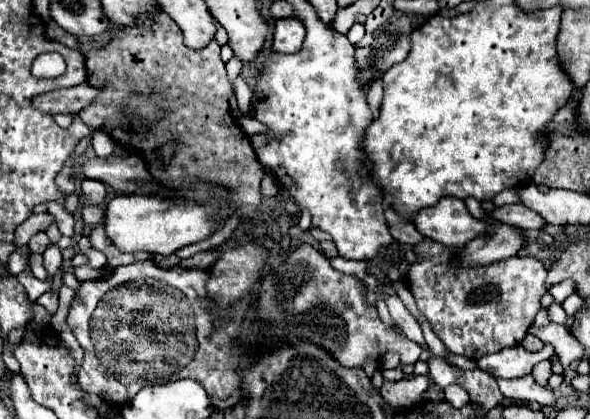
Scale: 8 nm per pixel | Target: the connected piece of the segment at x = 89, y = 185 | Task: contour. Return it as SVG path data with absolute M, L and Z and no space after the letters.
M83 179L81 181L81 189L83 189L83 201L91 203L91 205L103 205L107 189L105 183L95 181L95 179Z

